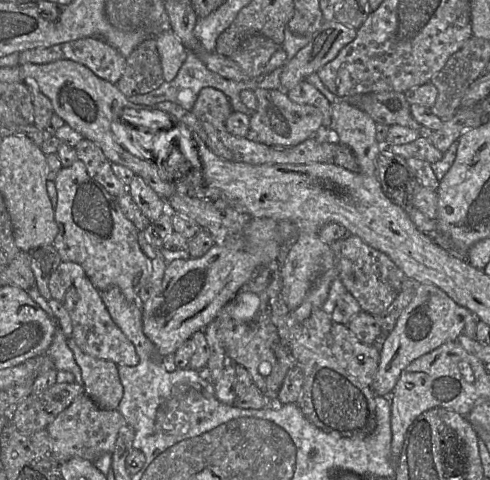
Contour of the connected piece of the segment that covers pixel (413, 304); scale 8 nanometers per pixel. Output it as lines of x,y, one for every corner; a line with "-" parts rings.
418,284
414,298
402,311
380,351
378,369
371,385
374,394
379,396
390,395
401,372
407,365
442,344
456,340
463,333
465,323
471,315
474,314
467,308
458,305
437,286

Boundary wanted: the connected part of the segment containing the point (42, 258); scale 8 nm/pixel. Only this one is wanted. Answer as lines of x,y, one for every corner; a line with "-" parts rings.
53,244
40,246
28,252
31,269
35,276
35,286
40,294
49,302
52,298
49,290
49,279
62,259

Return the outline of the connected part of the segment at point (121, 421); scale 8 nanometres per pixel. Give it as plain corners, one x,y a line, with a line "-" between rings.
85,393
74,401
46,427
53,454
59,463
78,457
94,463
107,453
112,453
120,429
127,425
123,415
116,410
101,409

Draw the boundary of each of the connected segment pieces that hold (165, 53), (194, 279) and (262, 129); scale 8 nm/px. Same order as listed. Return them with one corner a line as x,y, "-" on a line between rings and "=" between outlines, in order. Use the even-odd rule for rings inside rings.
170,28
159,32
155,39
164,81
171,82
186,60
188,50
=
252,218
234,241
214,244
200,258
168,263
157,294
141,304
143,332
154,343
158,355
174,353
195,332
204,331
255,273
278,260
281,247
293,244
298,234
297,225
291,221
=
258,87
254,89
254,93
257,98
257,108
250,116
248,138
271,147
292,147
324,133
323,115
318,108
291,101
287,93
281,89

